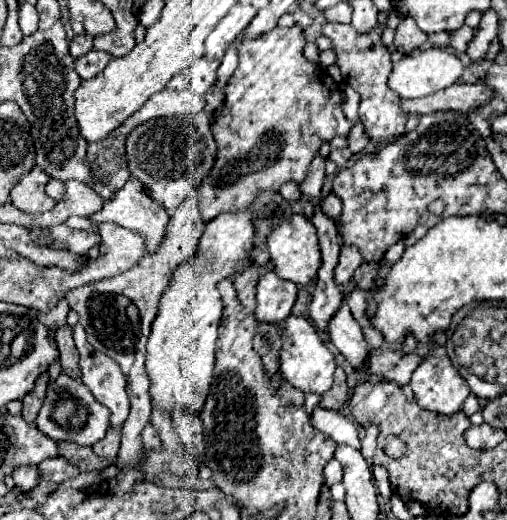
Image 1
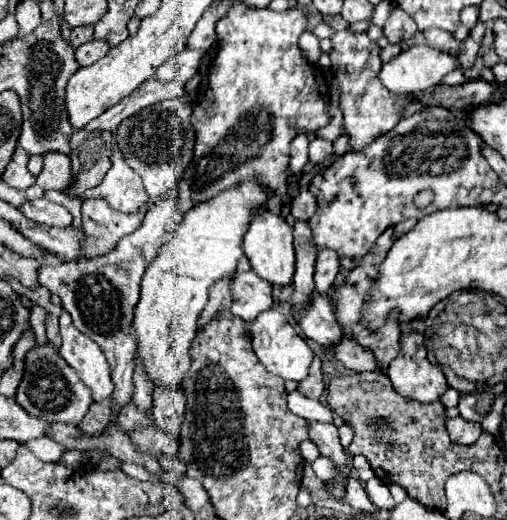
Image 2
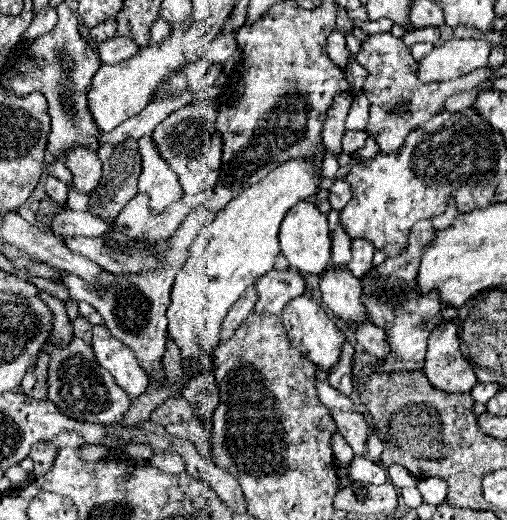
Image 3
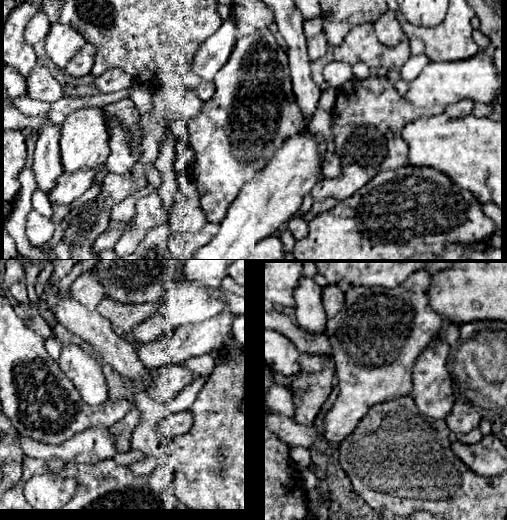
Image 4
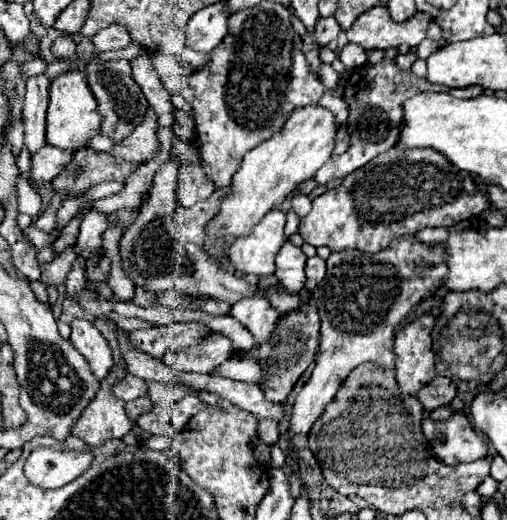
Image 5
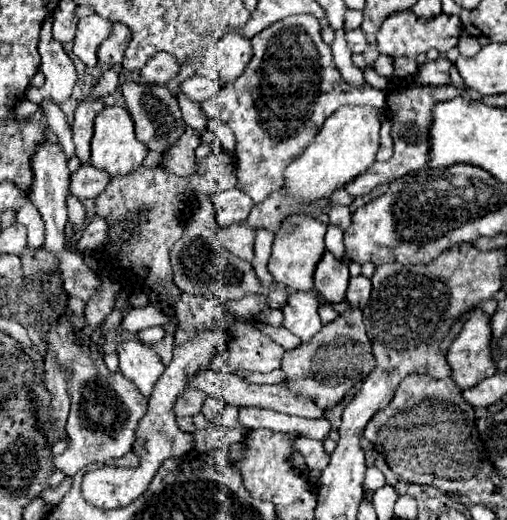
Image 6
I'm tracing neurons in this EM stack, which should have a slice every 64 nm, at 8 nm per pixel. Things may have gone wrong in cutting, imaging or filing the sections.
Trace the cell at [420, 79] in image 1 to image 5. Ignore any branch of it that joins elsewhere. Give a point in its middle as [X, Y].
[487, 62]

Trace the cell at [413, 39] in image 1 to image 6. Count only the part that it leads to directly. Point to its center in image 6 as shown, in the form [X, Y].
[429, 6]

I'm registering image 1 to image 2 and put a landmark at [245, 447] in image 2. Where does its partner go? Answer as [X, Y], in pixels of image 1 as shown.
[264, 457]

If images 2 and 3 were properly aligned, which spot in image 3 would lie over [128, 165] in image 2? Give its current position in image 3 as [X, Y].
[161, 168]

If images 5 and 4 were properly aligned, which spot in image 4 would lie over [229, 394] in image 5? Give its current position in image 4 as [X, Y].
[229, 404]

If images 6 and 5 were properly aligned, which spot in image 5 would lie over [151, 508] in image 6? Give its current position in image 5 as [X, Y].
[97, 486]

